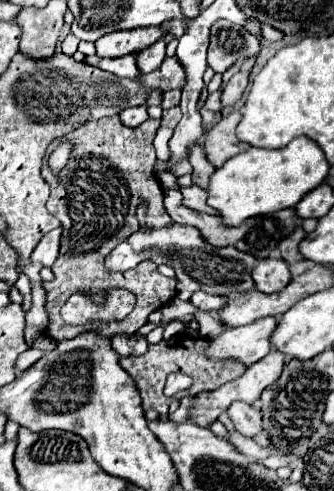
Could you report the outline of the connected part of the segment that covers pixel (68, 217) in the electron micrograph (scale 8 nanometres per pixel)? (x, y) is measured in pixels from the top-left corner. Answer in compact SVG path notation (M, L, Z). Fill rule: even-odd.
M118 116L94 120L82 124L78 130L70 132L64 142L70 142L72 154L68 158L66 168L54 174L46 160L42 166L42 176L50 184L50 198L46 208L52 216L56 216L62 224L62 246L60 256L52 266L56 274L52 282L44 282L46 290L46 310L50 314L50 326L46 334L54 340L68 340L82 332L96 332L100 336L114 336L114 334L134 334L148 322L148 314L162 308L176 296L176 278L166 278L156 268L152 260L144 260L126 272L108 272L104 266L104 258L108 252L126 240L130 234L140 230L136 220L136 206L142 200L148 200L148 228L162 228L174 224L162 204L162 188L154 174L154 134L160 126L160 120L146 120L138 128L128 128L120 122ZM106 288L126 288L136 294L136 308L122 320L118 326L68 326L62 316L60 308L64 302L76 292L88 292L92 296L102 294Z

